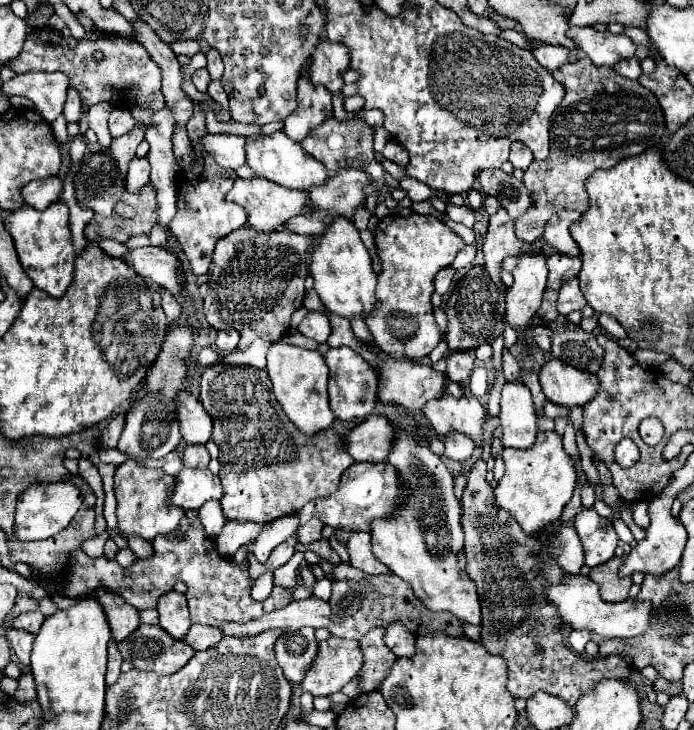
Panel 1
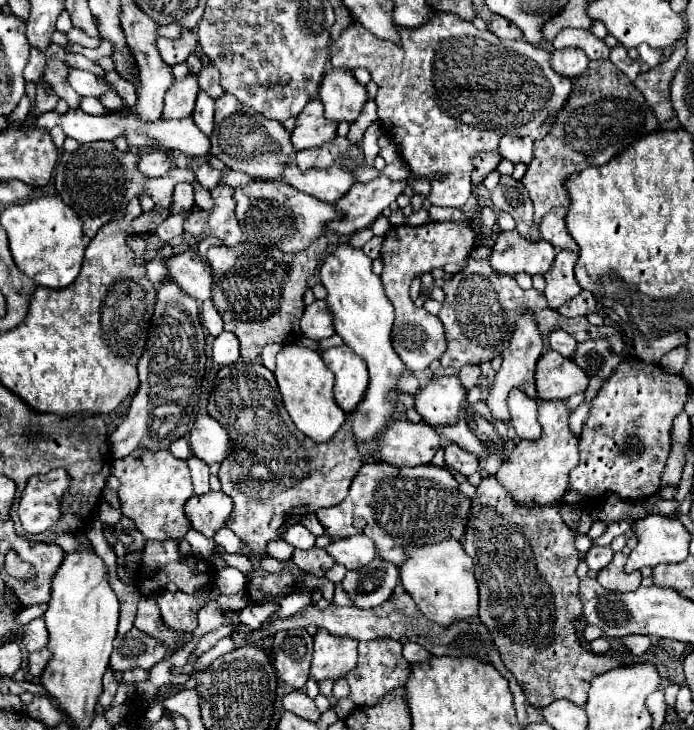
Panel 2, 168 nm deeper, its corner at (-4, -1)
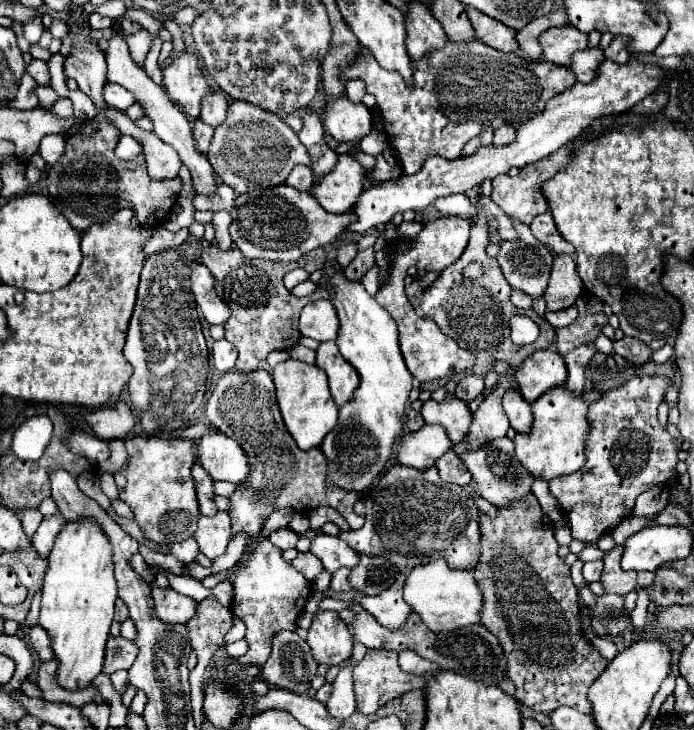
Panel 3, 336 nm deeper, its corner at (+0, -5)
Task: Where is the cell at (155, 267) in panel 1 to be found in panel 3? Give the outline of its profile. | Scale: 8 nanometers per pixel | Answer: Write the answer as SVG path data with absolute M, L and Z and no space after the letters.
M199 260L191 262L189 268L191 268L191 278L189 278L191 292L195 296L199 310L203 312L205 320L209 324L225 324L225 320L229 320L229 308L215 292L213 276L211 276L209 268L205 264L201 264Z

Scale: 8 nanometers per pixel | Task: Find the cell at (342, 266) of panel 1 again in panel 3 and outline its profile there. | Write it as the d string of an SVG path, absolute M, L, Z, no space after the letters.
M337 268L329 278L329 288L333 292L331 302L339 316L339 334L335 342L343 358L359 372L361 384L353 398L339 408L339 424L333 434L325 436L321 450L325 450L325 458L329 460L329 482L345 490L363 492L385 470L397 438L403 432L403 416L413 388L413 376L407 372L399 350L395 320L365 292L363 284L359 280L349 280L343 268Z

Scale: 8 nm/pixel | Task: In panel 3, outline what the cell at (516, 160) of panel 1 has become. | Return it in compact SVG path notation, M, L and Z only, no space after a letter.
M501 126L495 130L495 138L493 138L493 144L495 146L509 146L517 136L517 130L513 126Z

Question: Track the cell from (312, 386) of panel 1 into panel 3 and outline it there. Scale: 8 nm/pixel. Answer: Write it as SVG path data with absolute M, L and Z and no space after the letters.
M289 358L285 362L279 362L273 368L273 384L277 390L277 402L279 402L285 426L295 438L297 446L301 450L319 446L325 434L335 430L337 426L337 406L333 404L333 398L329 394L325 372L321 372L321 368L311 366L307 362Z

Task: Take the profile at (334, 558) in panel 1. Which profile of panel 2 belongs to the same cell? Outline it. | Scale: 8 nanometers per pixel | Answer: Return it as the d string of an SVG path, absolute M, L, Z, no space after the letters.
M309 548L309 550L295 550L293 554L293 562L307 574L313 576L325 576L327 568L331 568L335 564L335 560L325 554L325 550L321 548Z

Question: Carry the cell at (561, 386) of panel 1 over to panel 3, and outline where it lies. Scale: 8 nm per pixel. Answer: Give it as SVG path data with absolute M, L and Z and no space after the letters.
M539 350L531 354L517 370L515 378L527 402L535 402L547 390L567 382L567 368L563 356L555 350Z

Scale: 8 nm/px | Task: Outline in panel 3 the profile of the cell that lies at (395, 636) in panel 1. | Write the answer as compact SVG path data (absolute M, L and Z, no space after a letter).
M405 650L399 654L399 666L409 672L409 674L417 674L417 676L423 676L425 672L433 672L437 670L439 666L429 662L429 660L423 660L419 654L411 652L411 650Z

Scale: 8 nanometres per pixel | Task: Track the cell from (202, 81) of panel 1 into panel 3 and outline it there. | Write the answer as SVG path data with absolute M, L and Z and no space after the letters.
M203 120L193 122L193 138L195 138L197 148L201 150L201 154L207 154L207 146L211 142L211 136L213 136L213 126L205 124Z

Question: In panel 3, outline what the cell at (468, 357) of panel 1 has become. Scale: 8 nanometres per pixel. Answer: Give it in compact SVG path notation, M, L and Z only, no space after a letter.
M467 374L465 378L461 378L461 380L457 382L457 390L455 390L455 394L457 394L461 400L469 402L469 400L473 400L475 396L479 396L483 390L485 390L483 378L473 376L473 374Z

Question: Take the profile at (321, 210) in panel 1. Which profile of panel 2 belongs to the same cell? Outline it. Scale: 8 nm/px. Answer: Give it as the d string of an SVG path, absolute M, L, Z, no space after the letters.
M379 176L369 184L353 184L353 188L335 204L345 216L331 222L329 230L339 234L355 234L369 228L389 204L407 192L407 188L407 180L393 182L387 176Z

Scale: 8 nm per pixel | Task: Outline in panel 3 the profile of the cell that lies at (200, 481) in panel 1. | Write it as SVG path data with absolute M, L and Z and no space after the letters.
M219 510L215 516L201 514L199 526L195 532L195 540L199 544L199 550L211 560L221 556L231 540L229 528L231 528L231 520L229 520L227 512Z

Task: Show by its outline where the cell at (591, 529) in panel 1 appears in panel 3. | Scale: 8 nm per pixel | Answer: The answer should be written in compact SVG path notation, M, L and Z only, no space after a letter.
M595 560L595 562L585 562L585 564L583 564L583 578L585 578L587 582L599 580L601 572L603 572L603 560Z

